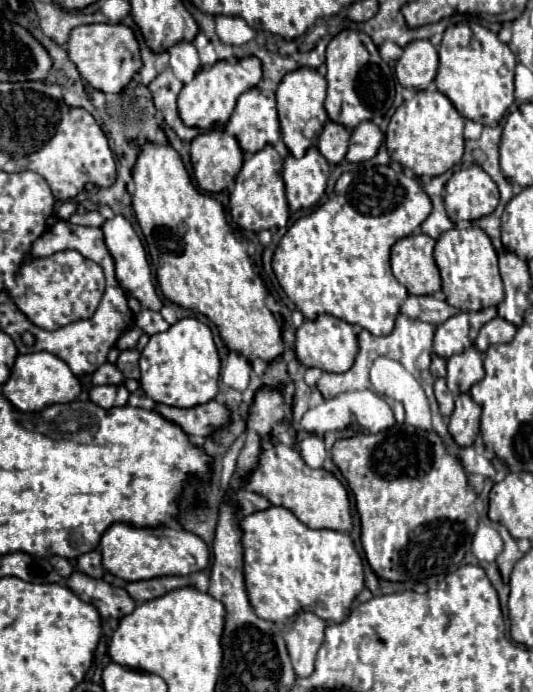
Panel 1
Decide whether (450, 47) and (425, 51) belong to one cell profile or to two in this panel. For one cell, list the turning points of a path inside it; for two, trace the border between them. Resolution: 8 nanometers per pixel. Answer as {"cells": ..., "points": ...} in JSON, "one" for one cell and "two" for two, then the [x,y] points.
{"cells":"two","points":[[433,85],[435,77],[437,77],[439,64],[439,54],[437,47]]}

